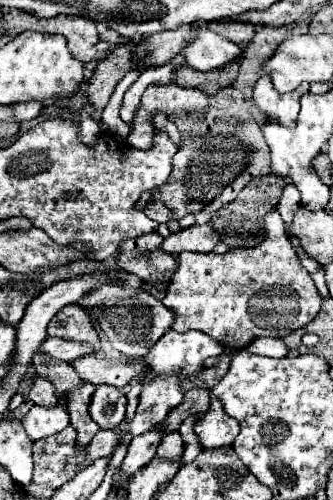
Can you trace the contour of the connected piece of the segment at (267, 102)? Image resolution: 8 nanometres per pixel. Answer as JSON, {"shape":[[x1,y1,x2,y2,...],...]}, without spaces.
{"shape":[[262,75,256,85,252,87,252,99,254,105,258,107,258,111,262,115,266,115,268,119,276,119,278,123,282,123,284,127,294,129,296,125,296,117,300,111,300,97,308,91,308,83,302,83,298,89,294,89,288,95,280,95,270,81,270,75]]}

